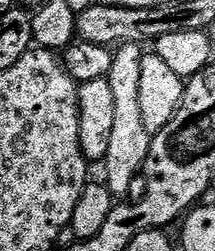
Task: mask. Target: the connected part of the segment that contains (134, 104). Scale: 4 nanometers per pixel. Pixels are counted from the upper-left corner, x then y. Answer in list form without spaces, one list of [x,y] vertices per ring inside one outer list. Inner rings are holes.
[[[124,42],[113,53],[113,68],[109,68],[106,79],[113,91],[113,133],[109,136],[109,152],[103,159],[102,169],[107,169],[105,185],[116,196],[127,194],[135,182],[135,174],[142,171],[151,151],[152,134],[145,129],[141,117],[140,85],[141,60],[145,50],[138,42]]]

